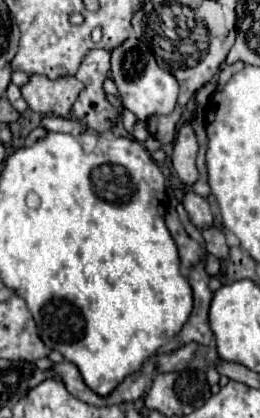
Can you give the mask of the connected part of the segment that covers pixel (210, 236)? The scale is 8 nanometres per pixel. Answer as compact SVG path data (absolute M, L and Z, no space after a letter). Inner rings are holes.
M211 226L211 228L205 228L203 230L203 238L205 238L205 248L209 254L217 256L217 258L227 258L229 256L229 248L227 248L227 242L225 242L225 234L223 230Z

